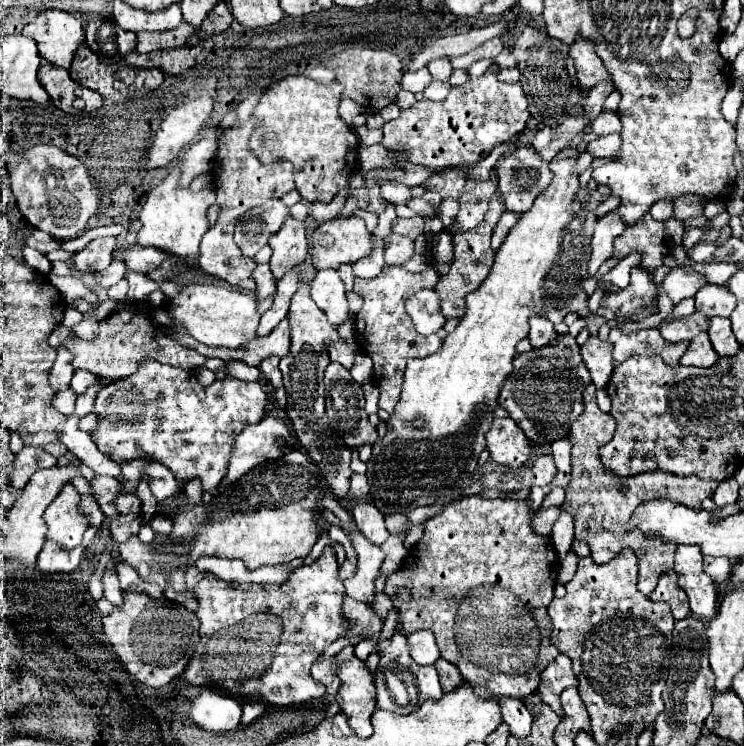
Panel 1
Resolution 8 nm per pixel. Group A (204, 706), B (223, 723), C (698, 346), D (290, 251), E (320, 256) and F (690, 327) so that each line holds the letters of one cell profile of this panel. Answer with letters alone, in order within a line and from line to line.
A B
C
D
E
F

